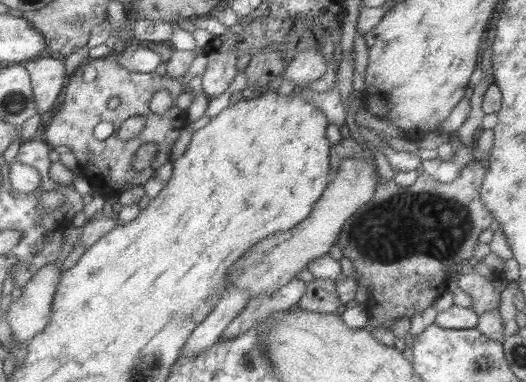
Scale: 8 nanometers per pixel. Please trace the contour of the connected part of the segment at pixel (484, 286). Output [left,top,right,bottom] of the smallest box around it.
[457,273,500,316]

